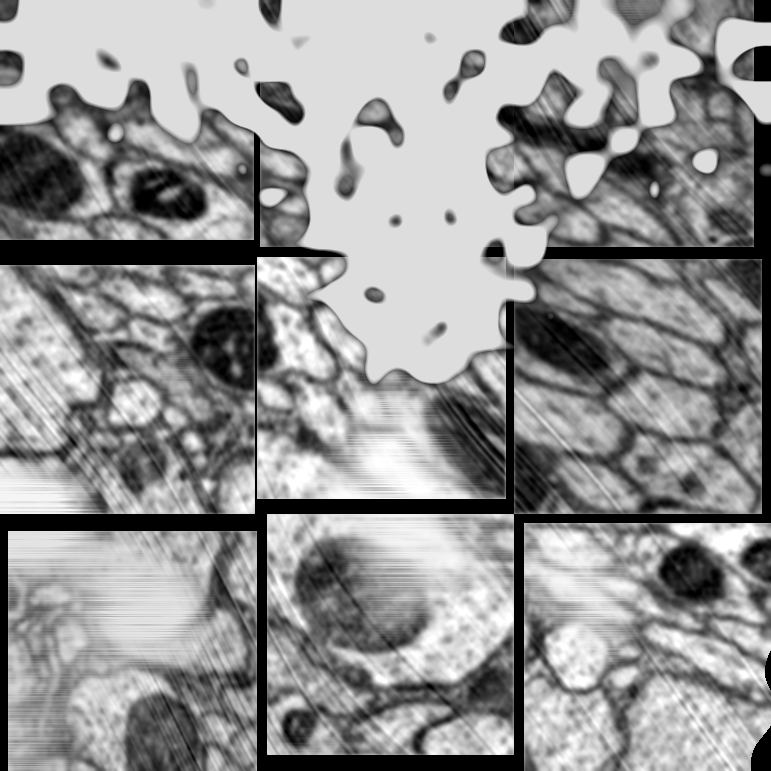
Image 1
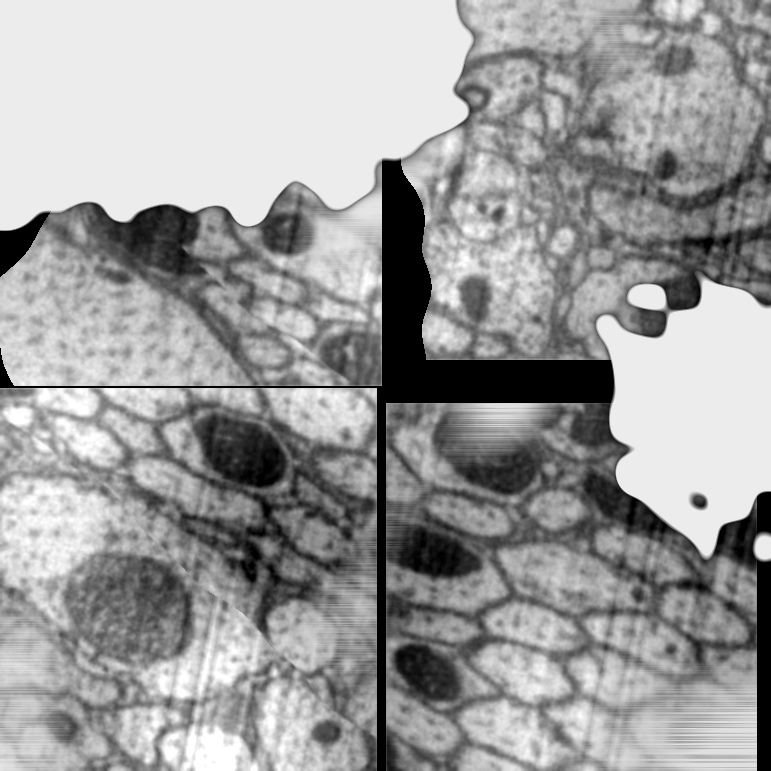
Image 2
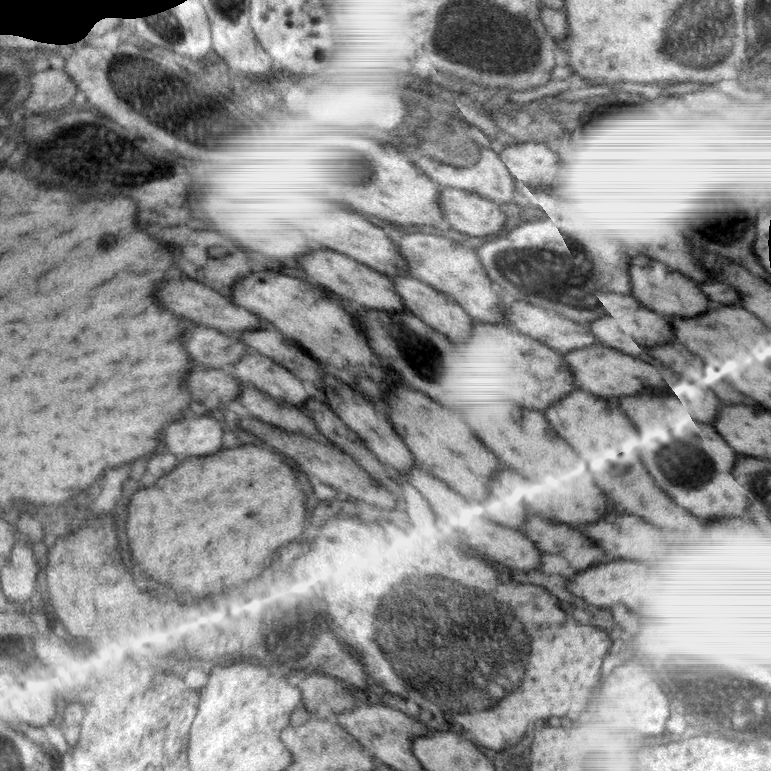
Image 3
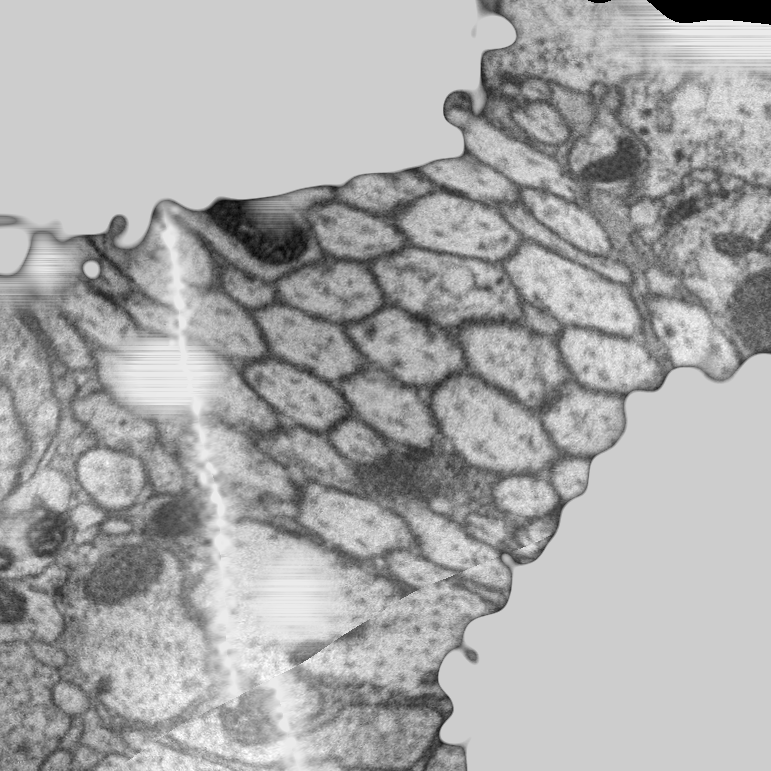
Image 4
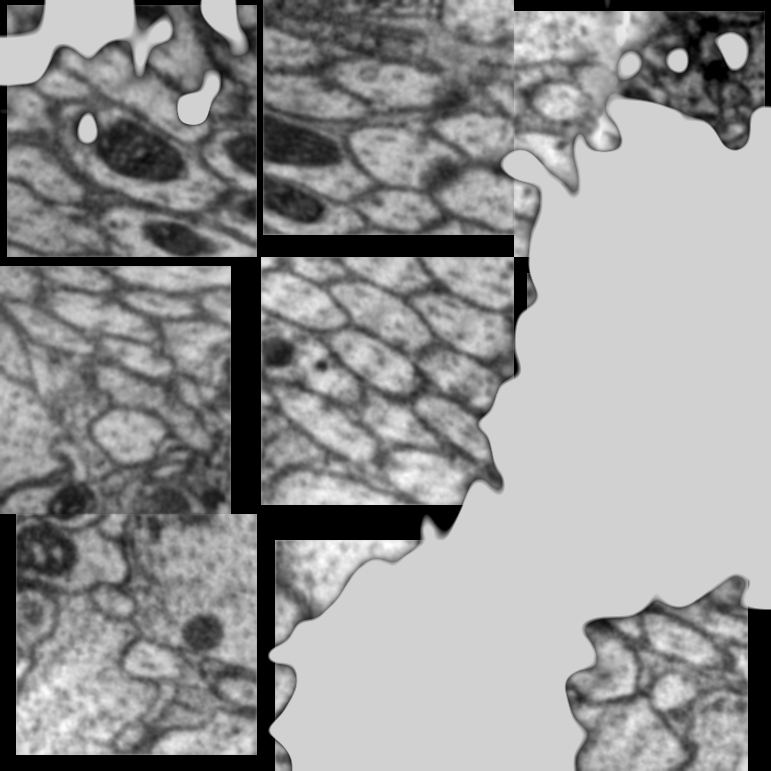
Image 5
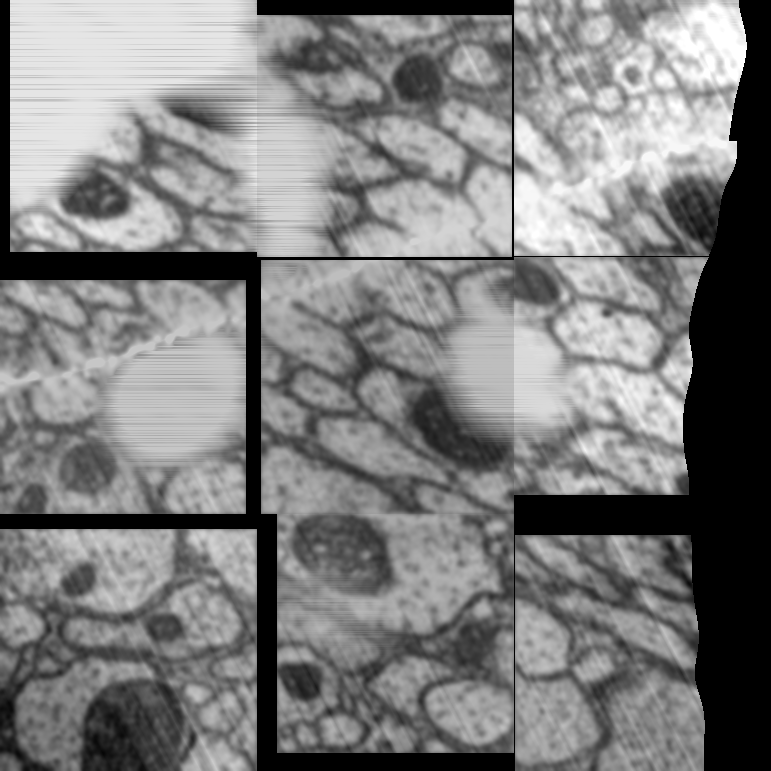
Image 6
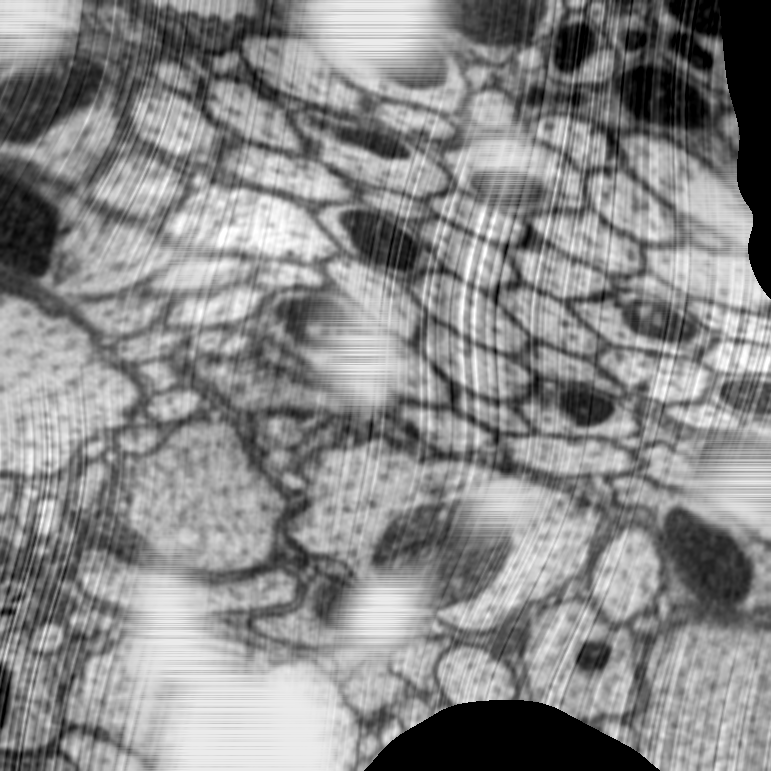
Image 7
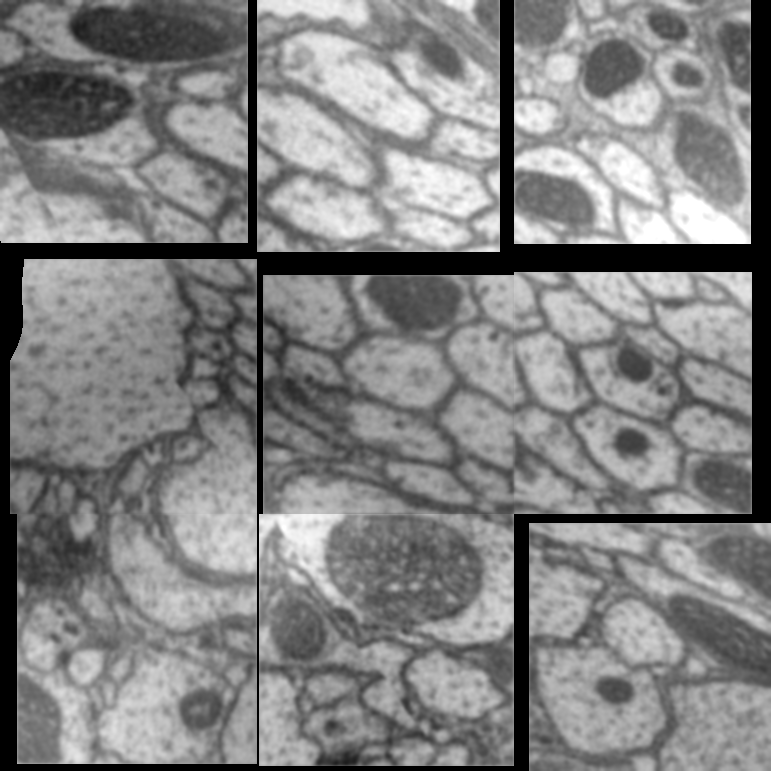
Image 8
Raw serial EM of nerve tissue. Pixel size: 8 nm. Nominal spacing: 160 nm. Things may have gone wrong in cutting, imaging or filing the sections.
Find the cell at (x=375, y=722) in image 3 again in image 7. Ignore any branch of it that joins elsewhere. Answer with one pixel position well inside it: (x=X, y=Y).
(x=419, y=659)

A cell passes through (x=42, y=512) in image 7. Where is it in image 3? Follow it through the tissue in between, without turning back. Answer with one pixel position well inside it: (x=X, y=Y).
(x=18, y=581)

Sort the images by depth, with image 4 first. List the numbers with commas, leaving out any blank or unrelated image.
4, 5, 6, 1, 2, 7, 8, 3

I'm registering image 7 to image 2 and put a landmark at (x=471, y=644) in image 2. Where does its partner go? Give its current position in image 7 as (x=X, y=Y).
(x=394, y=210)

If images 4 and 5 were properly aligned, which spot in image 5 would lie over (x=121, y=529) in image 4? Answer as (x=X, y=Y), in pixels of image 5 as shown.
(x=145, y=487)

